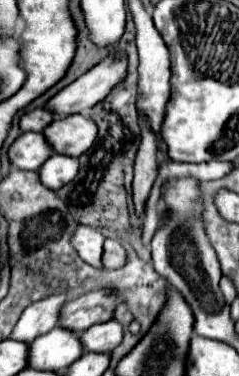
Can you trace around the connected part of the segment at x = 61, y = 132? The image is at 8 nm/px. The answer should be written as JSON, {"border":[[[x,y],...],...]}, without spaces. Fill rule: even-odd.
{"border":[[[67,115],[55,117],[49,127],[43,129],[43,135],[55,153],[79,157],[95,143],[97,127],[83,115]]]}

